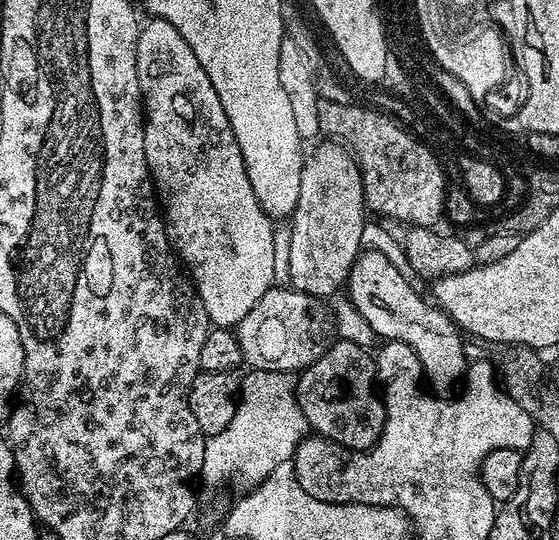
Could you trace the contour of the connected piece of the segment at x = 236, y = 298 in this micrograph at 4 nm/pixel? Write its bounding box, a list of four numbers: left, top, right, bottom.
[137,17,277,328]

